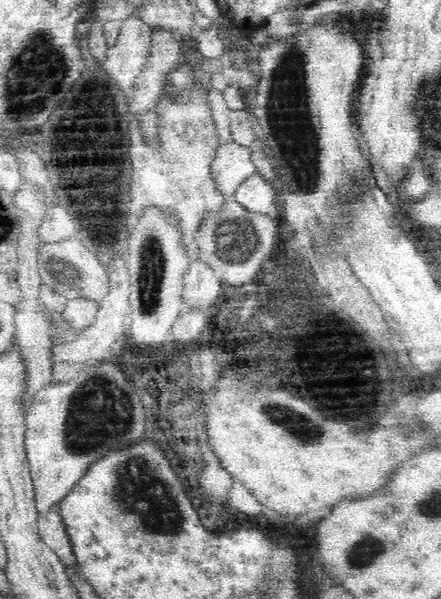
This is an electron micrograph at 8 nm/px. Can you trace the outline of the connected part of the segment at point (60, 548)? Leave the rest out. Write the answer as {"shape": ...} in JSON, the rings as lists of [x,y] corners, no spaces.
{"shape":[[[52,506],[47,513],[38,515],[37,531],[43,540],[43,544],[57,554],[62,564],[66,567],[74,566],[79,570],[79,566],[75,564],[75,556],[64,523],[56,510],[56,506]]]}

